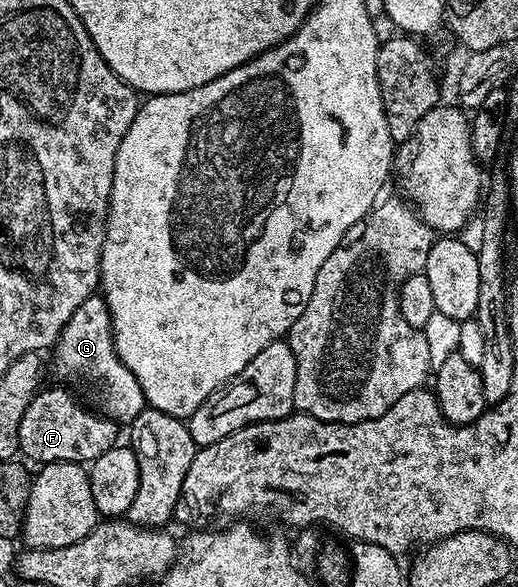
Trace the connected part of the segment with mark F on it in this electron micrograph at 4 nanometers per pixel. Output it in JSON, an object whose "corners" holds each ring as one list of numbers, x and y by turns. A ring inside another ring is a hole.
{"corners":[[44,387,36,392,35,397,29,402,25,415,20,419,19,452,27,455,31,460,36,460,36,465,39,466,53,462,86,465,101,458,105,450,116,447,118,440,115,439,121,432,120,425,107,416,96,414,86,403,83,405,67,389,70,387,59,387,63,388]]}

